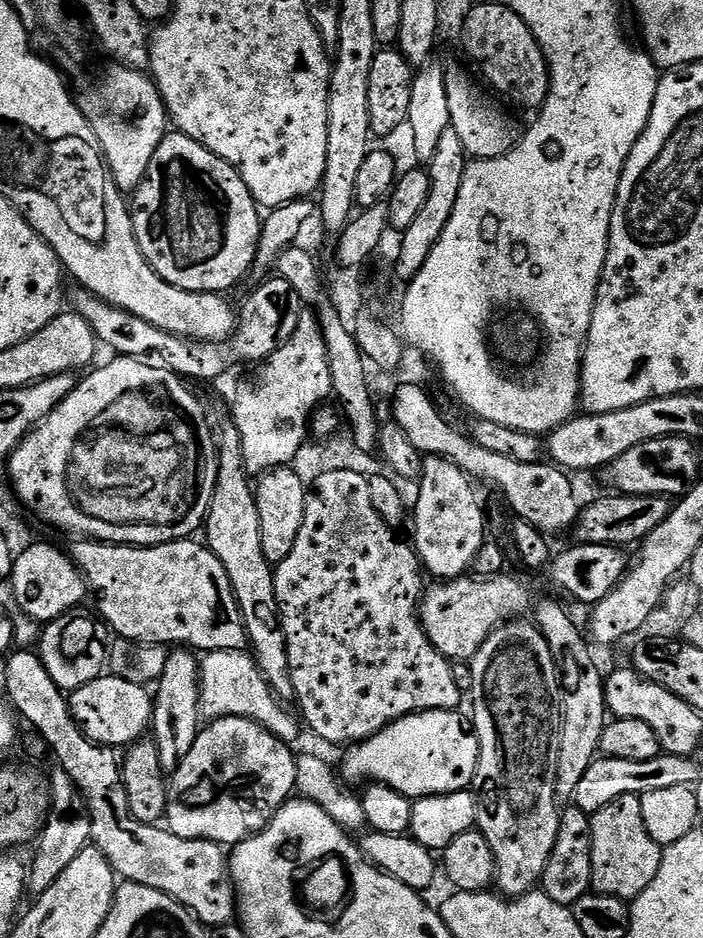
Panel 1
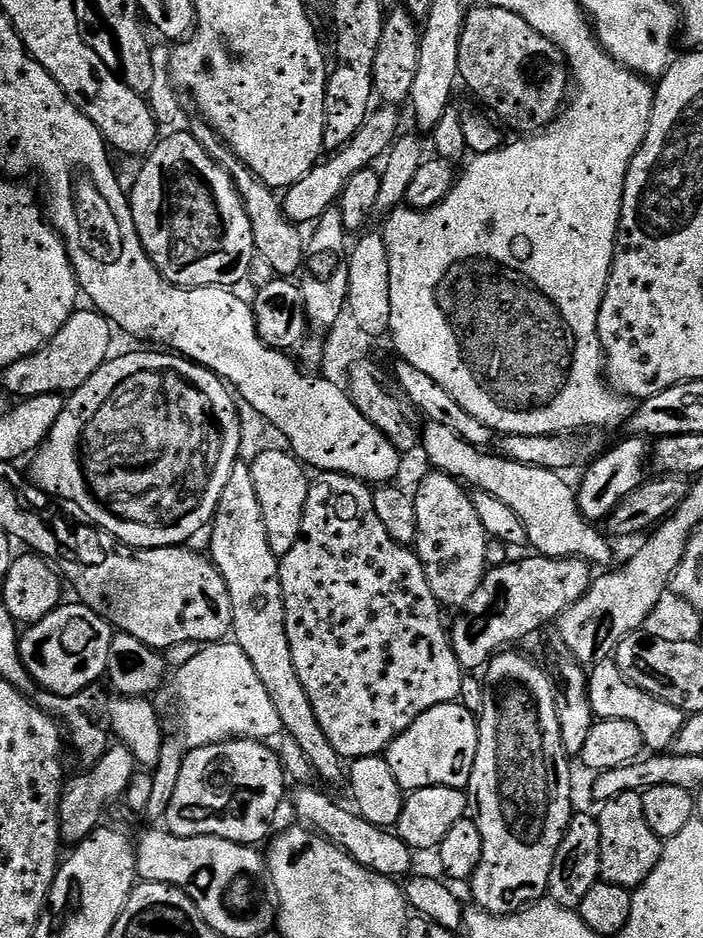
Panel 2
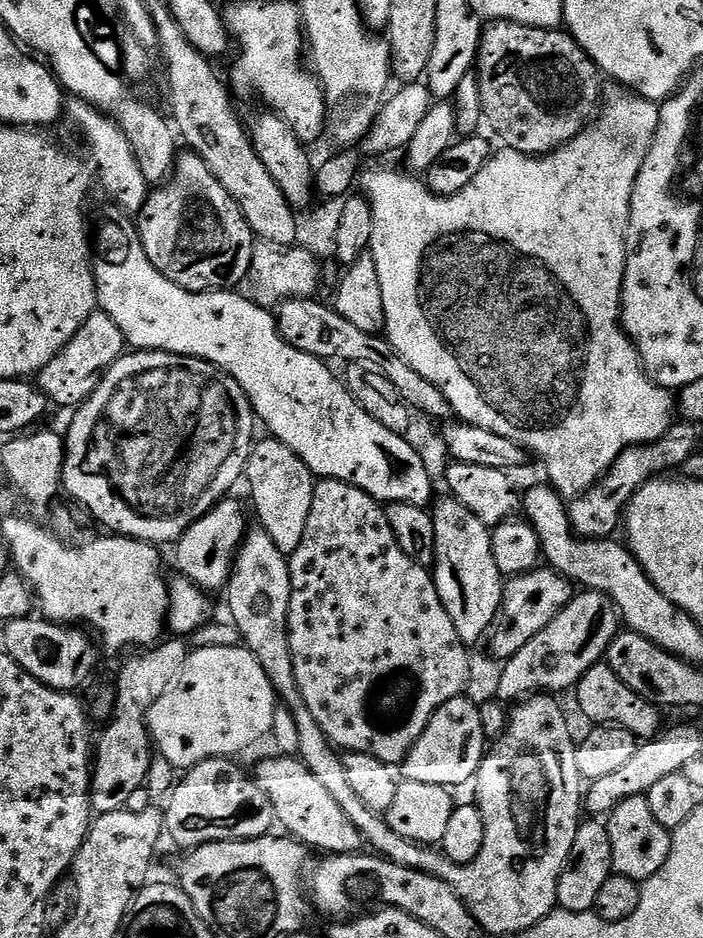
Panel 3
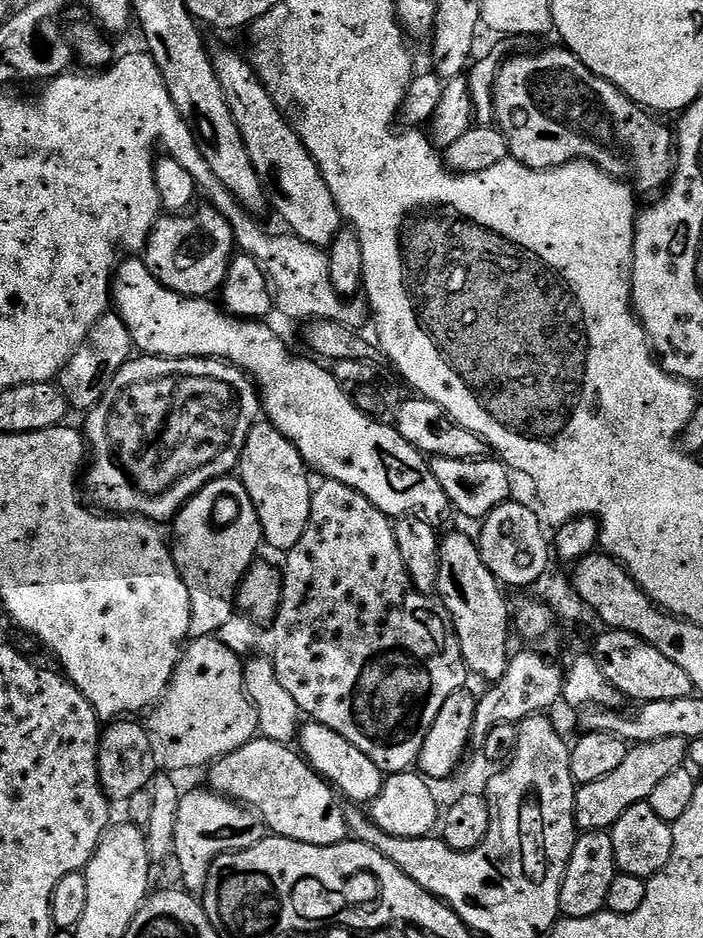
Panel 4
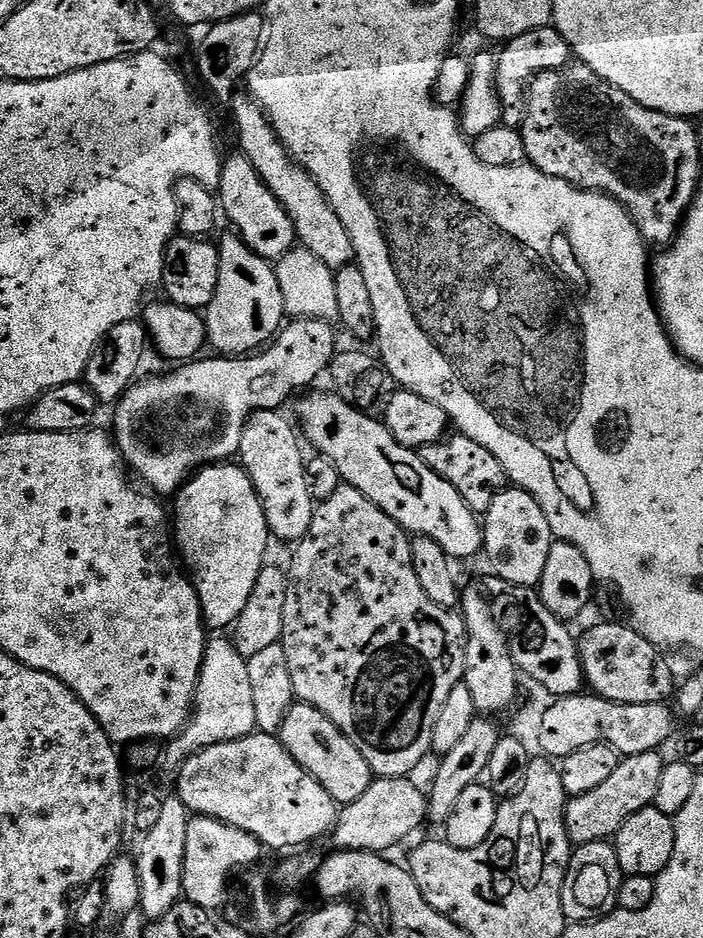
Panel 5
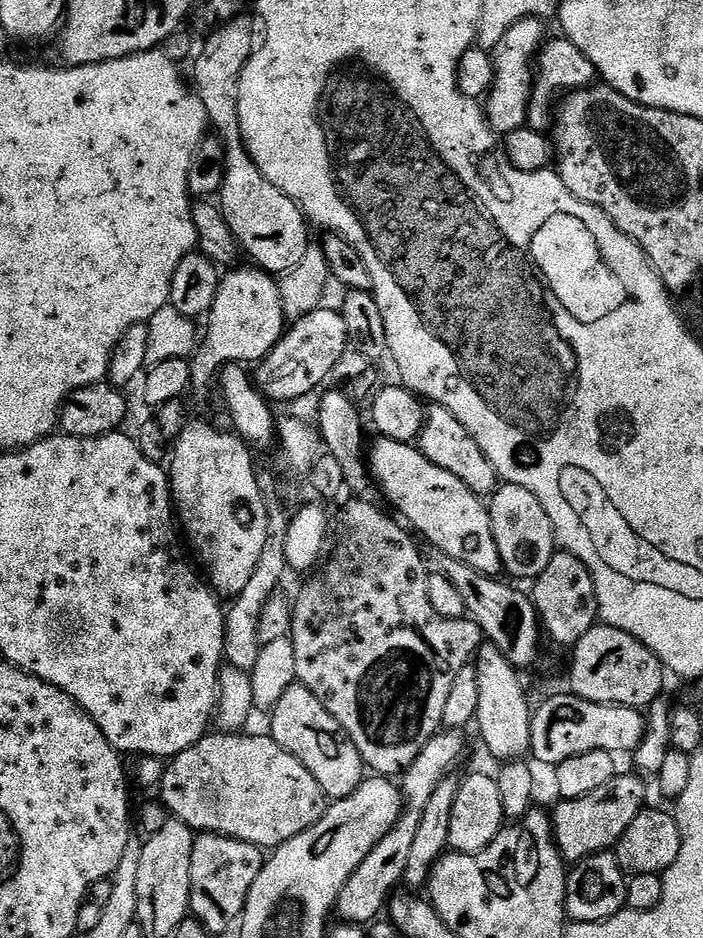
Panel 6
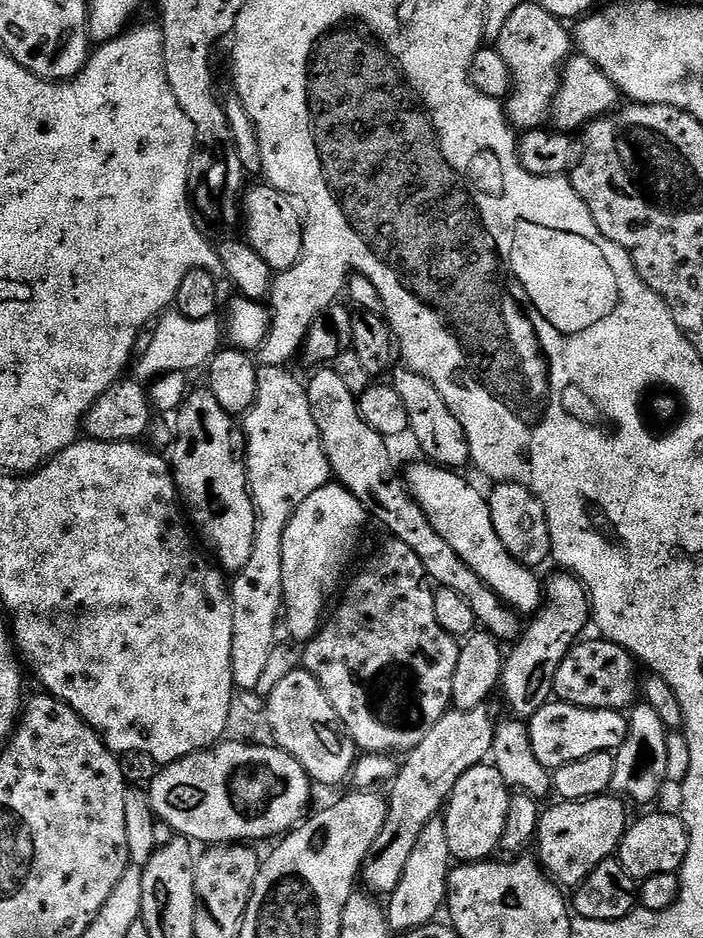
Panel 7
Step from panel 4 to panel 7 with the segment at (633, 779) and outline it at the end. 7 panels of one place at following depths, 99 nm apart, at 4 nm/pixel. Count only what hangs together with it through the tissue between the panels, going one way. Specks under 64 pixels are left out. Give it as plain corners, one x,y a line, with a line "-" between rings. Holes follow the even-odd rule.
605,794
589,800
560,800
541,811
534,852
541,868
564,890
575,890
602,862
617,855
630,823
629,805
620,796

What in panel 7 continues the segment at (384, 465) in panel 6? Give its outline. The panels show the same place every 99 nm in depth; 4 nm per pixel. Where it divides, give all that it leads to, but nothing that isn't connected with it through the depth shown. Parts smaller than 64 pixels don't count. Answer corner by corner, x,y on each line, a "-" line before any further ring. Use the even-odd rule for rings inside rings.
431,462
419,463
410,465
408,472
406,468
406,479
408,489
412,491
412,497
420,503
420,509
424,511
426,518
430,518
430,526
434,526
434,530
438,530
438,534
446,538
446,543
453,548
454,554
458,554
458,558
462,558
462,562
466,562
466,566
470,566
470,570
474,570
474,574
478,574
478,578
482,578
486,586
493,588
502,603
508,605
513,612
517,614
539,613
546,600
541,577
536,577
537,573
533,569
520,564
508,553
506,546
502,546
502,538
498,538
498,530
494,530
494,518
490,518
488,496
480,493
474,485
467,484
460,477
463,475
459,471
441,468

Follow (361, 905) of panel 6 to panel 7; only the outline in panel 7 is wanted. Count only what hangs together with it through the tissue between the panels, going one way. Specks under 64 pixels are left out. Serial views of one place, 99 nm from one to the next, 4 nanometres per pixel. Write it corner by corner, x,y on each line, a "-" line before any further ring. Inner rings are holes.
487,707
465,712
448,711
440,719
438,726
434,726
434,730
430,730
430,734
426,734
426,738
422,738
422,742
418,742
418,746
414,746
414,750
403,757
400,772
390,785
392,796
387,797
388,813
386,822
382,826
382,834
378,834
378,838
374,838
374,846
370,846
370,854
366,854
364,859
362,884
369,893
380,898
392,895
398,882
402,882
402,870
406,870
406,861
409,860
410,854
418,842
418,834
422,834
422,830
426,830
430,821
437,819
445,811
458,778
462,778
462,774
466,774
466,770
485,763
491,757
497,721
492,720
488,711

